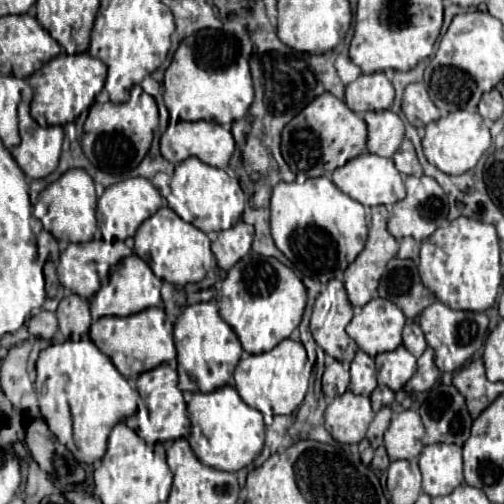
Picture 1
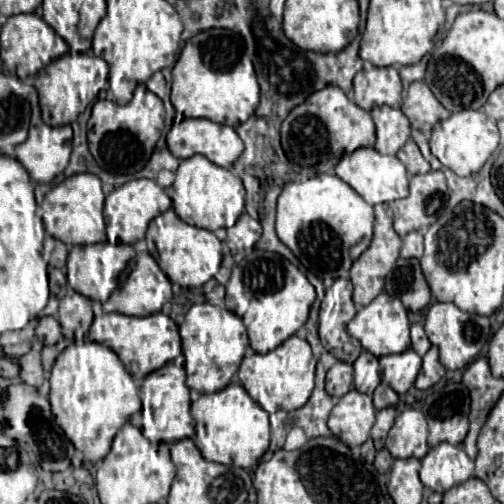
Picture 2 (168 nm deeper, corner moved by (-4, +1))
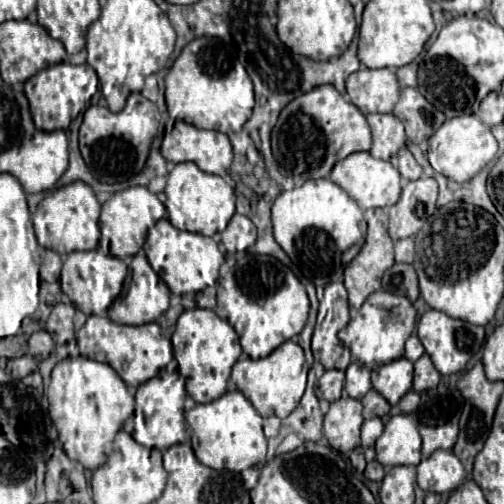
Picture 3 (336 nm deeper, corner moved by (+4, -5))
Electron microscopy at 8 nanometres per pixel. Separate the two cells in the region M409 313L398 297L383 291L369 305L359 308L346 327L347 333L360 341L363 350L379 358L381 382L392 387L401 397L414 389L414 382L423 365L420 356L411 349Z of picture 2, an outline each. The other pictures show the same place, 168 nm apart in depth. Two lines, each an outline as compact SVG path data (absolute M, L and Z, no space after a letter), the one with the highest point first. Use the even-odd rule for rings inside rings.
M383 291L369 305L357 310L356 316L349 321L346 330L349 335L360 341L363 350L370 351L376 358L403 353L411 348L409 313L398 297Z
M411 348L403 353L383 355L379 358L381 382L392 387L398 396L404 397L414 389L422 365L422 359Z

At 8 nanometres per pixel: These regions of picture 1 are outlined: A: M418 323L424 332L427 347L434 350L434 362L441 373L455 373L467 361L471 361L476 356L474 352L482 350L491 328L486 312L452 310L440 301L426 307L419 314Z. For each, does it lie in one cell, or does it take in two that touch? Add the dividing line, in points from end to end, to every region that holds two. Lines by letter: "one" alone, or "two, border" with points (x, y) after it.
A: one

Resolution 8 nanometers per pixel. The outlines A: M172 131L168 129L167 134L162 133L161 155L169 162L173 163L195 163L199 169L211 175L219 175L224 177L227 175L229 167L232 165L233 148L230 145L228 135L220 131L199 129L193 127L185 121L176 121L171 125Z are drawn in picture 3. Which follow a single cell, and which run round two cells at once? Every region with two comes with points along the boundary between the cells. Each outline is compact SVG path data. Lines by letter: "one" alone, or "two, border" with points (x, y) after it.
A: one

